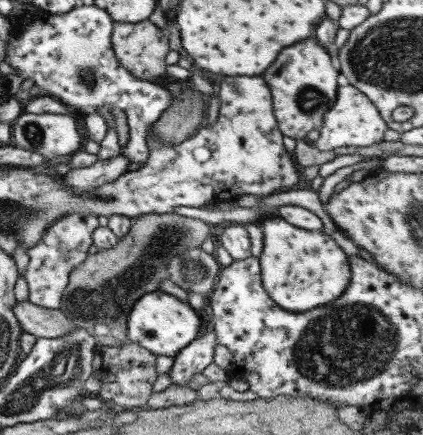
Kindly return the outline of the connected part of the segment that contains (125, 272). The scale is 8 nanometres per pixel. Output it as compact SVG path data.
M175 212L136 216L132 219L131 229L112 248L88 255L88 258L70 273L59 308L74 327L84 328L93 336L97 346L124 346L127 341L126 322L136 301L149 292L160 290L160 282L169 278L167 264L171 258L189 248L200 247L209 235L213 235L211 225Z

